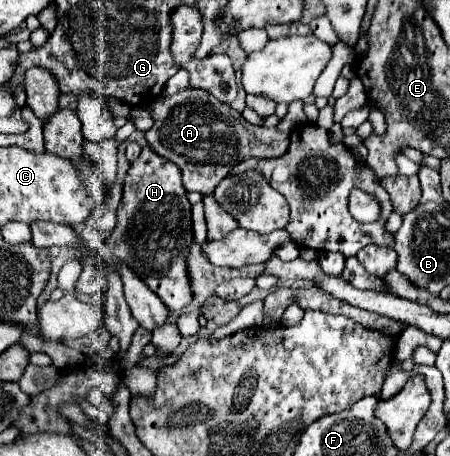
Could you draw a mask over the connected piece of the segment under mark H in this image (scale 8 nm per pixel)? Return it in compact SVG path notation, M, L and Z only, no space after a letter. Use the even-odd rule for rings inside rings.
M148 145L140 157L130 163L124 177L122 201L116 211L116 227L106 239L104 247L96 253L88 253L82 261L82 273L76 281L76 291L86 295L102 295L108 289L108 273L118 273L118 263L130 267L172 311L178 313L192 303L194 293L188 273L188 253L194 245L192 229L192 205L182 185L182 173L178 165L156 155ZM96 259L106 261L104 267L96 265Z

